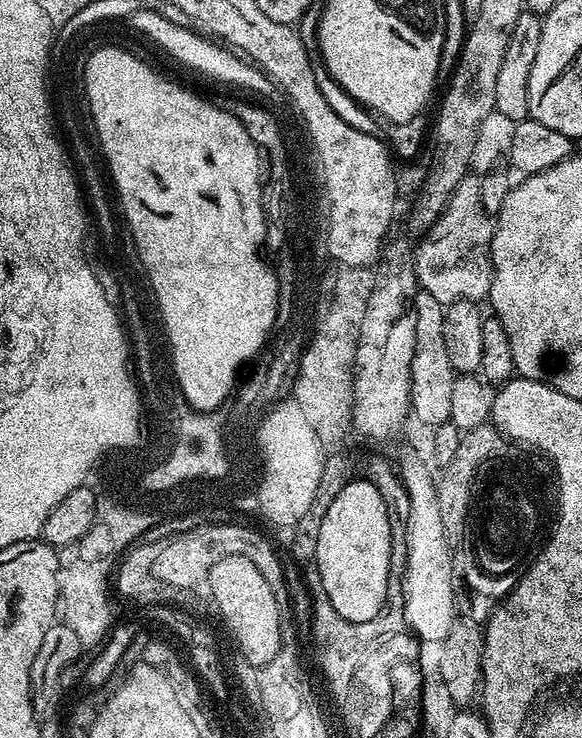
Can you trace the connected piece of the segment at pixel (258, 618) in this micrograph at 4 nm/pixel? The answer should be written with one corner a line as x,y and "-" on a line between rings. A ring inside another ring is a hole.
224,554
221,560
213,559
208,570
207,587
212,588
216,599
215,611
224,612
234,622
236,636
246,649
247,658
261,662
272,656
272,651
281,648
282,631
279,624
278,607
270,585
262,578
258,566
250,558
239,554

